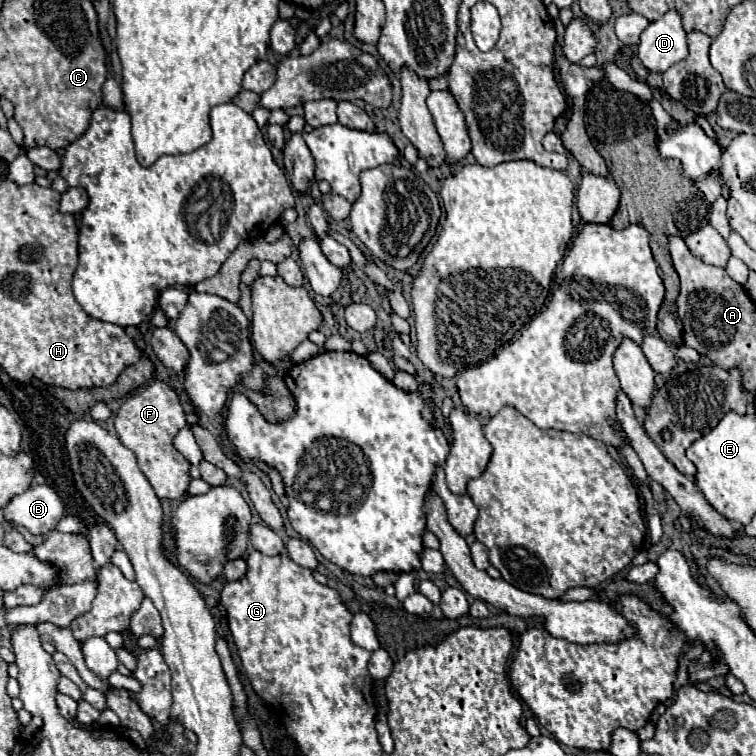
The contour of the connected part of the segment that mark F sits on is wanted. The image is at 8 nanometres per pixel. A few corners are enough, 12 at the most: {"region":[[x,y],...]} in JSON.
{"region":[[164,382],[120,406],[114,426],[156,496],[182,500],[190,462],[188,426]]}

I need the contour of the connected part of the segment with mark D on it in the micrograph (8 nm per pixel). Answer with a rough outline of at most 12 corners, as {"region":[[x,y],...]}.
{"region":[[678,12],[640,34],[638,58],[666,72],[686,56]]}

